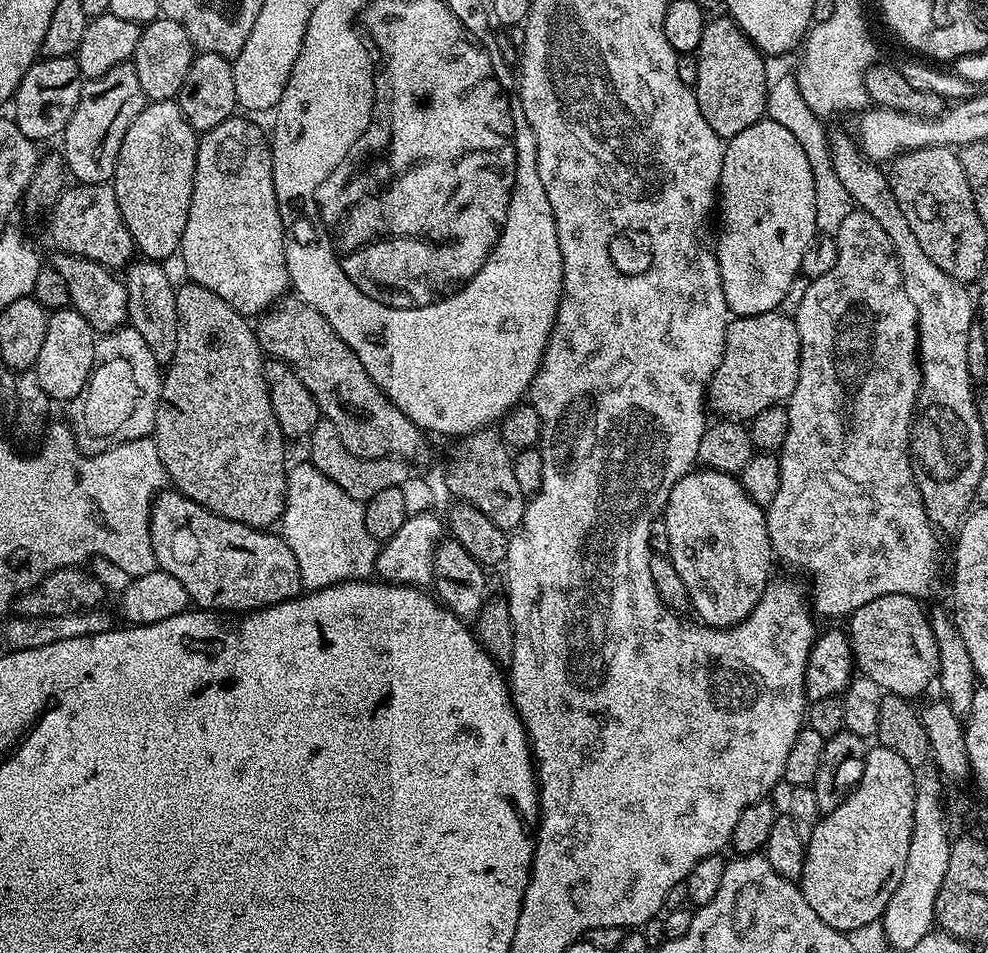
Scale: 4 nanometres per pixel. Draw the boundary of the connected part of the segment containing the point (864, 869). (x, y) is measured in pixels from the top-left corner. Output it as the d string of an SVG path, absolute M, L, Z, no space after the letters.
M879 746L869 747L868 757L864 759L862 778L856 784L856 789L846 797L842 802L842 806L838 806L832 812L823 813L818 823L814 826L814 834L810 834L810 838L806 842L804 865L802 866L802 874L798 883L800 885L800 893L806 898L806 902L810 902L810 910L814 910L814 914L818 914L818 918L822 918L822 922L826 922L826 926L830 926L834 930L845 934L853 934L852 932L858 931L859 928L864 928L867 924L874 923L875 920L877 923L883 917L894 890L898 890L898 882L902 882L902 878L906 874L906 854L910 850L910 834L914 826L916 777L917 773L906 762L906 758L900 757L899 754L894 754L894 750Z

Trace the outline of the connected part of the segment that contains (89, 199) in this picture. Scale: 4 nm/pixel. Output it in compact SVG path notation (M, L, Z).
M111 183L106 184L76 184L69 187L60 196L60 201L52 207L52 236L56 239L56 248L62 252L71 252L87 260L98 262L104 268L113 270L127 269L134 260L134 245L130 230L126 230L126 222L118 210L118 198Z

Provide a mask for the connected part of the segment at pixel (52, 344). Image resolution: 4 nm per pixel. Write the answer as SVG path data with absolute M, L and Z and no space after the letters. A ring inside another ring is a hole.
M72 307L55 309L48 318L45 341L39 350L34 369L40 387L51 401L67 402L84 388L96 353L96 333L89 323Z

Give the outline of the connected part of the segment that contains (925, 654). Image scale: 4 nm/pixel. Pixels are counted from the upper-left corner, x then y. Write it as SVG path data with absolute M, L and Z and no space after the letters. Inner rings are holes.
M882 594L866 606L858 606L846 620L848 640L852 644L854 664L863 675L869 676L886 694L913 698L920 696L940 675L938 642L932 637L929 617L924 617L921 601L910 594Z

